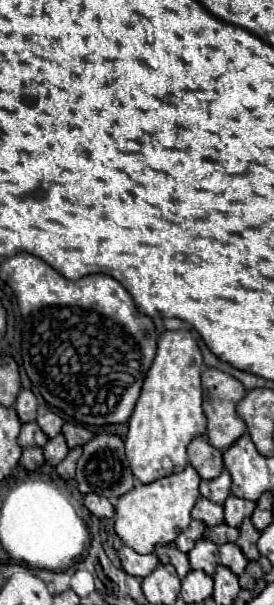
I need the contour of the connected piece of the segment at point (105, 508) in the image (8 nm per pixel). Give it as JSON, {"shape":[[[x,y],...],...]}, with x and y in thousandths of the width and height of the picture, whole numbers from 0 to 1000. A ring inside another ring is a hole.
{"shape":[[[325,815],[325,818],[310,818],[303,831],[310,831],[310,838],[318,838],[347,855],[412,855],[412,851],[420,851],[412,835],[398,831],[398,825],[383,825],[383,821],[369,821],[369,818]]]}

